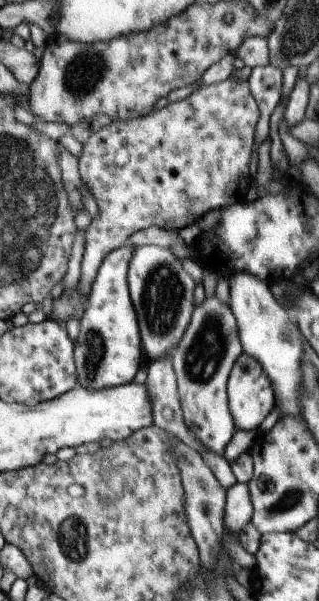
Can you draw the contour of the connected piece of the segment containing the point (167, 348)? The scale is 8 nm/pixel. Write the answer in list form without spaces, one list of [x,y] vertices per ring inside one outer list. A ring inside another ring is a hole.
[[[141,245],[135,247],[130,260],[127,284],[146,355],[152,360],[172,355],[191,322],[191,313],[195,307],[194,279],[168,248]]]

